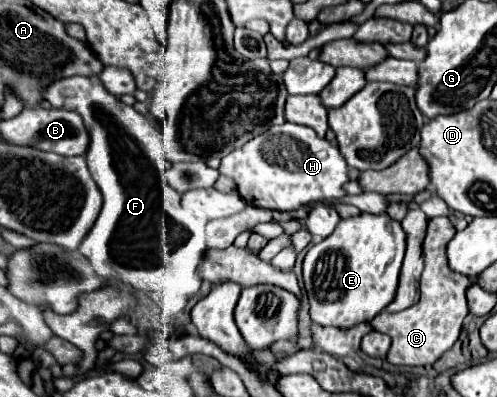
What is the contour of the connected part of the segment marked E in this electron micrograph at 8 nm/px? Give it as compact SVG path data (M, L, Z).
M362 213L358 217L342 219L330 237L310 247L302 263L310 319L318 325L340 329L364 321L370 323L396 295L406 247L404 239L406 235L402 225L386 213Z

